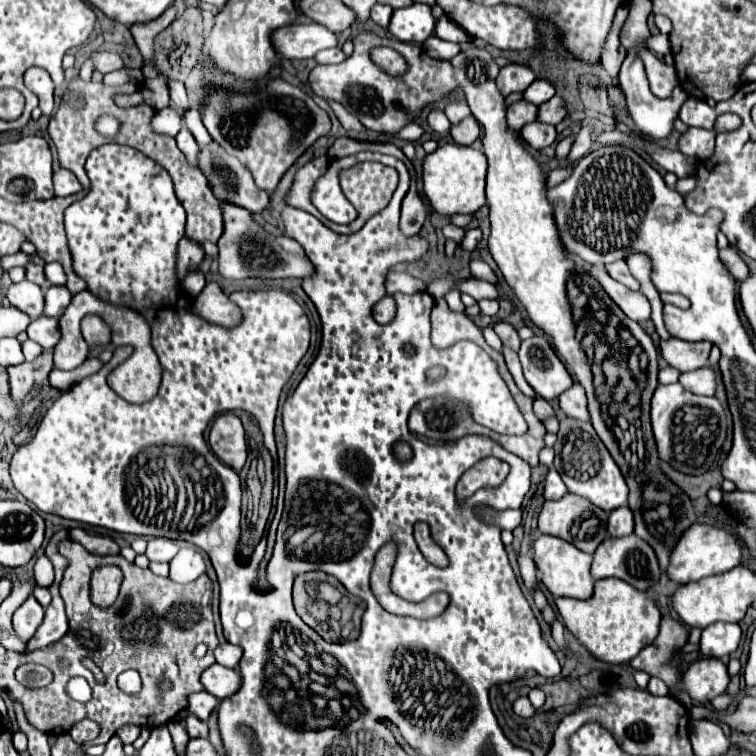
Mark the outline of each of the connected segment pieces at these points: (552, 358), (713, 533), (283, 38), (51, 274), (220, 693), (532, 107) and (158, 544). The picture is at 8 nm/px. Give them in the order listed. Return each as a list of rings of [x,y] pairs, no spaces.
[[[532,336],[528,340],[522,340],[518,354],[524,378],[540,398],[558,398],[564,390],[568,390],[568,386],[574,384],[572,376],[566,372],[564,364],[558,360],[544,336]]]
[[[696,522],[682,534],[680,542],[676,544],[676,550],[672,552],[670,566],[668,566],[668,576],[674,582],[688,584],[688,582],[702,580],[706,576],[728,572],[728,570],[740,566],[740,562],[742,562],[742,544],[738,542],[738,538],[732,532],[728,532],[724,528],[716,528],[712,524]]]
[[[310,22],[310,24],[292,24],[284,26],[272,36],[272,42],[282,58],[306,60],[314,58],[324,48],[334,48],[338,38],[332,30]]]
[[[48,262],[44,268],[44,274],[50,284],[66,284],[66,272],[60,262]]]
[[[212,664],[210,668],[206,668],[202,672],[200,682],[206,692],[224,700],[226,696],[234,694],[240,688],[240,674],[236,670],[228,670],[220,664]]]
[[[526,100],[514,102],[508,106],[508,126],[514,126],[516,130],[520,130],[524,124],[534,122],[538,118],[538,106]]]
[[[150,538],[146,556],[156,562],[170,562],[178,550],[180,550],[178,542],[170,540],[170,538]]]

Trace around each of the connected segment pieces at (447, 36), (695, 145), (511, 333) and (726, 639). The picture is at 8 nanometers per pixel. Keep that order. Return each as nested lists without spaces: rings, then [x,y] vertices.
[[[446,14],[436,22],[434,34],[440,40],[448,40],[448,42],[456,42],[456,44],[464,44],[464,42],[470,40],[470,36],[466,34],[464,28],[460,28],[456,22],[448,22],[448,16]]]
[[[688,128],[688,132],[682,134],[678,148],[686,156],[694,156],[698,160],[706,160],[714,152],[714,136],[716,134],[708,132],[708,130]]]
[[[496,322],[496,324],[494,324],[494,332],[500,336],[500,340],[504,342],[504,346],[506,346],[506,348],[510,348],[510,350],[514,350],[514,352],[518,352],[520,338],[518,338],[516,328],[514,328],[512,324],[508,324],[508,322]]]
[[[716,622],[716,626],[708,626],[702,630],[700,652],[704,656],[714,656],[714,658],[730,656],[732,652],[736,652],[740,644],[740,636],[742,636],[742,630],[738,624]]]

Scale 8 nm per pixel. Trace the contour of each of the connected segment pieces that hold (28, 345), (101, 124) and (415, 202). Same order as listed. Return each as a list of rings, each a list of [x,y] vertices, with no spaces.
[[[26,340],[24,344],[22,344],[22,352],[24,352],[24,356],[26,356],[26,360],[36,360],[38,356],[40,356],[40,352],[44,352],[44,348],[40,348],[36,342],[32,342],[32,340]]]
[[[105,115],[98,119],[95,128],[99,133],[112,137],[118,133],[120,125],[115,117]]]
[[[410,188],[402,200],[402,218],[400,218],[400,232],[404,236],[416,236],[426,222],[428,208],[424,198],[418,194],[418,188]]]

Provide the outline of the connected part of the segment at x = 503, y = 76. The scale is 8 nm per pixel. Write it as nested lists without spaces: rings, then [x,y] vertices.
[[[510,64],[500,70],[498,86],[504,96],[512,92],[524,92],[532,80],[536,80],[536,74],[526,66],[526,64]]]

